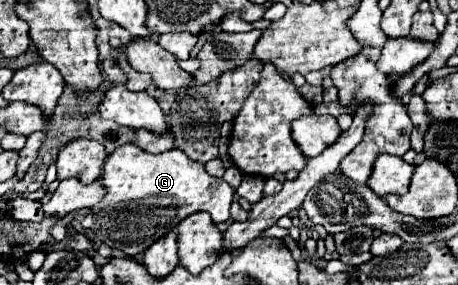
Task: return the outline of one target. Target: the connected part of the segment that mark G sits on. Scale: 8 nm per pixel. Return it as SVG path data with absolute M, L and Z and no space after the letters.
M136 144L116 148L104 164L104 184L108 194L98 204L96 236L110 248L122 250L126 256L138 256L154 240L164 236L170 228L188 214L206 210L216 224L228 222L234 190L222 178L214 178L204 170L204 164L190 160L182 150L172 148L162 154L148 154Z

